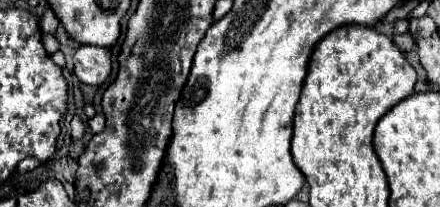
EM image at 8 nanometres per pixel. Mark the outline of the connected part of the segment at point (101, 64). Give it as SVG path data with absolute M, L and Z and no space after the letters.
M80 45L74 53L74 73L86 85L102 85L112 71L110 49Z

